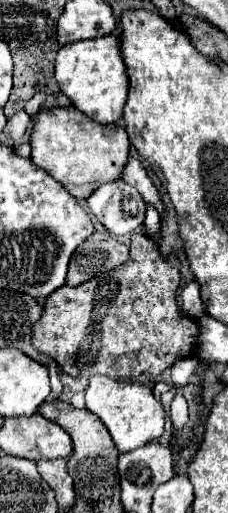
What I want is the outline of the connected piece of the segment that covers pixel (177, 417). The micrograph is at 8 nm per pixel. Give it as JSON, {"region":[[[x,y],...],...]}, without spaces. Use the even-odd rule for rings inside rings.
{"region":[[[176,393],[174,401],[172,401],[170,419],[172,419],[172,429],[174,429],[174,433],[182,431],[182,429],[188,425],[188,403],[186,403],[186,399],[184,399],[180,393]]]}

